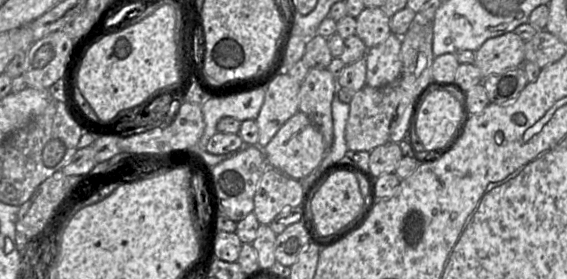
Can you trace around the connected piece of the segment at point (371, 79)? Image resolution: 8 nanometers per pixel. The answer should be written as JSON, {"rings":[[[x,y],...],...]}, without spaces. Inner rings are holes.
{"rings":[[[390,34],[381,44],[366,52],[366,85],[382,87],[402,73],[401,37]]]}

